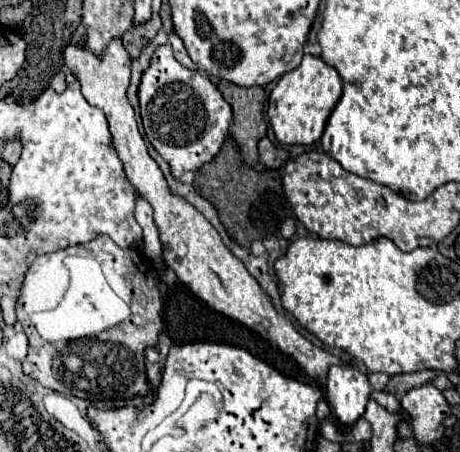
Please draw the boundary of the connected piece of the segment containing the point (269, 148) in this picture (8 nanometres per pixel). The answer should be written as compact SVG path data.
M263 137L259 141L259 161L267 169L279 169L287 159L289 159L289 153L285 149L275 147L267 137Z

